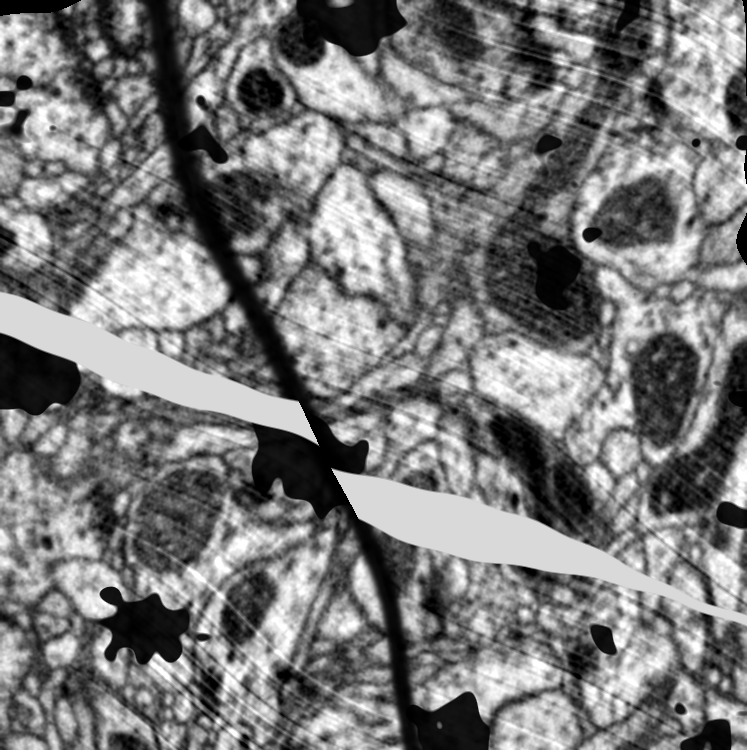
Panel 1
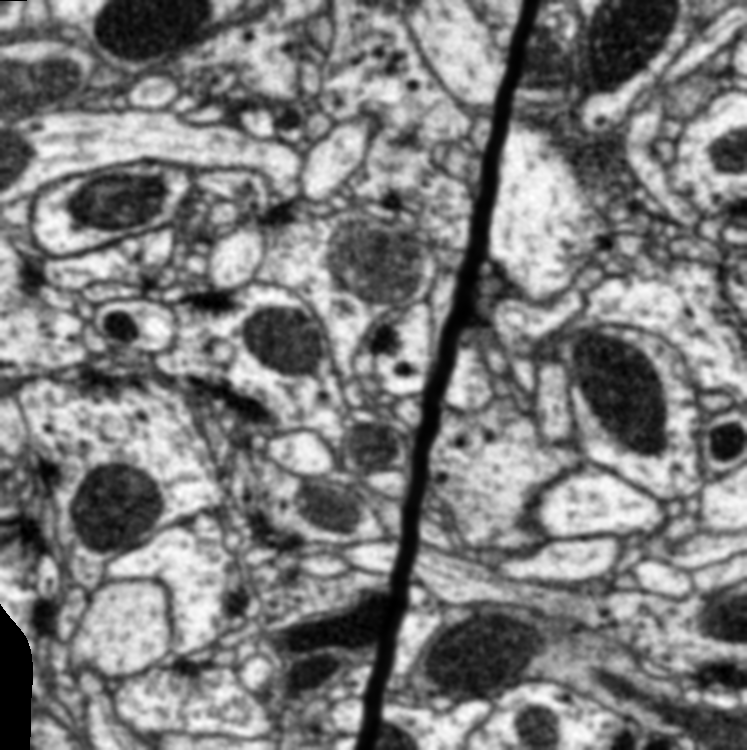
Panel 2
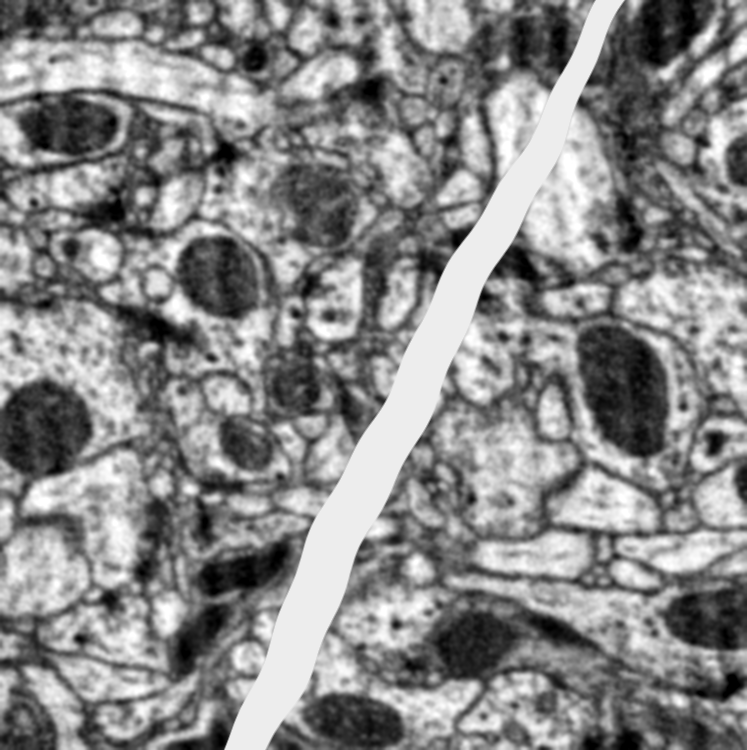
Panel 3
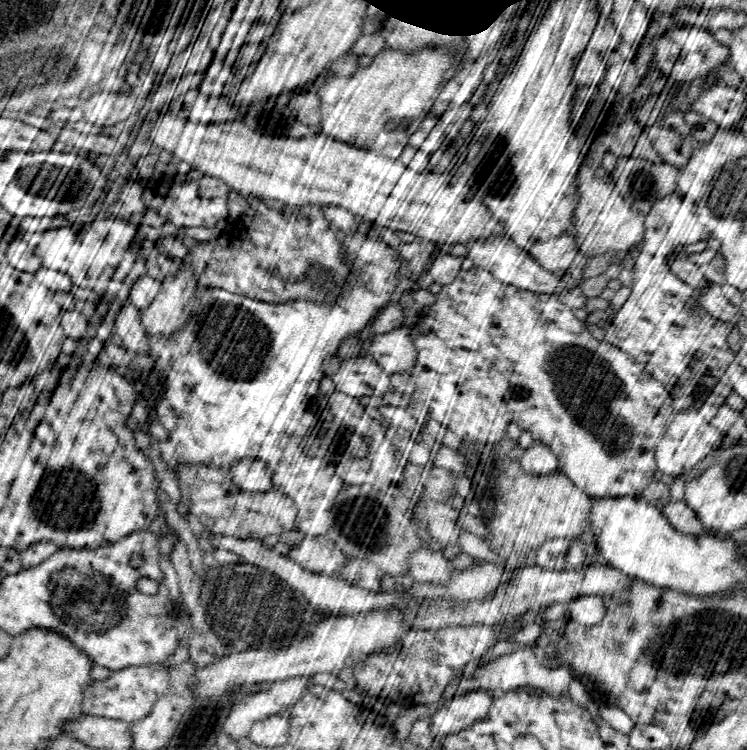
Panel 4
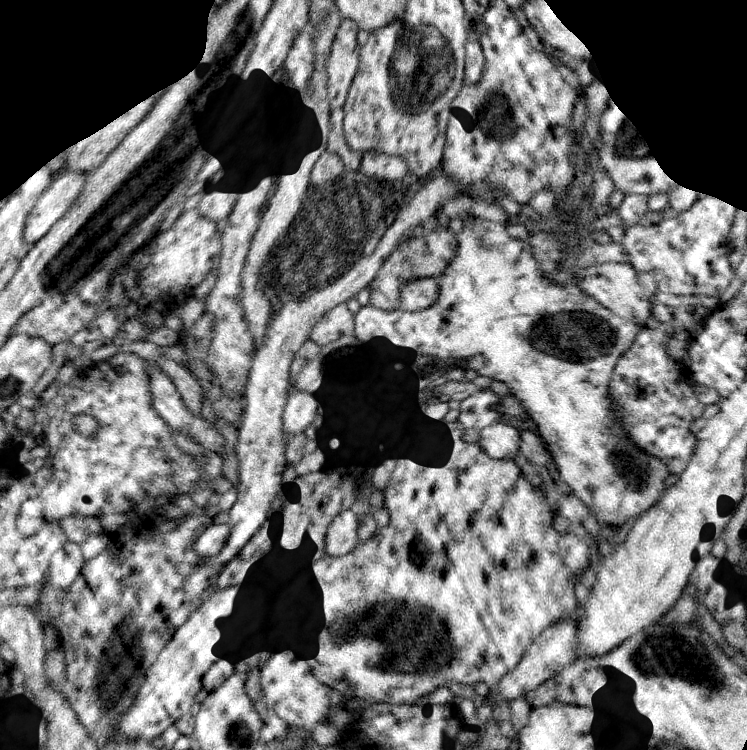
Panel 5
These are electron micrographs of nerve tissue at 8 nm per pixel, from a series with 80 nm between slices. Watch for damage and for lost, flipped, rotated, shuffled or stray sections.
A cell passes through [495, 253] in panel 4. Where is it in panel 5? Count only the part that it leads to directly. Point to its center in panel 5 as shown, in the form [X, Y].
[554, 651]

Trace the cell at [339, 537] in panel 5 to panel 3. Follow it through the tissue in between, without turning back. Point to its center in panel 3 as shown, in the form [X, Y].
[553, 421]

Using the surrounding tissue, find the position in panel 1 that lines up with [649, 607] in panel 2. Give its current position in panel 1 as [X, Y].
[461, 145]

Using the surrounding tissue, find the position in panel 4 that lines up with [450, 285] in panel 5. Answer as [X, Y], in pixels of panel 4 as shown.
[230, 462]

